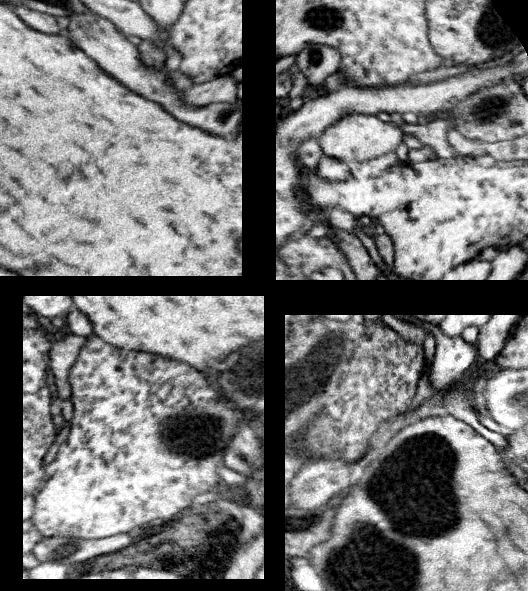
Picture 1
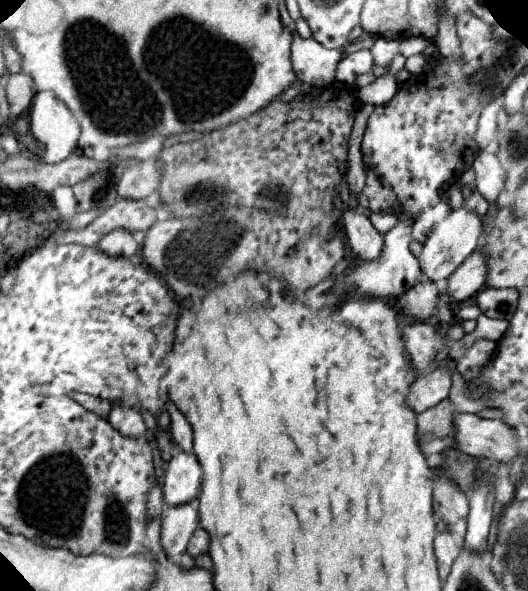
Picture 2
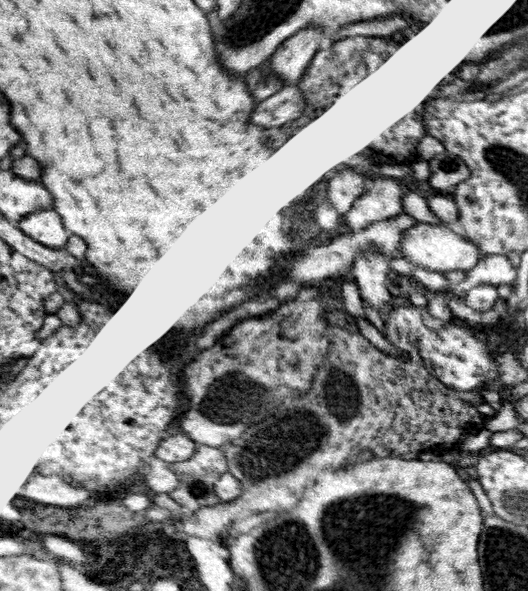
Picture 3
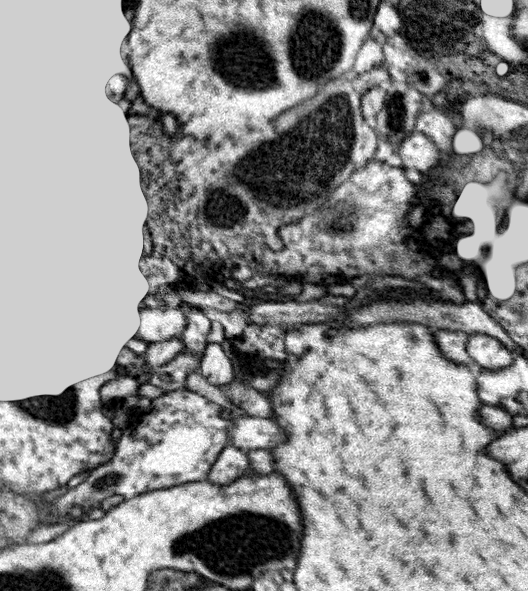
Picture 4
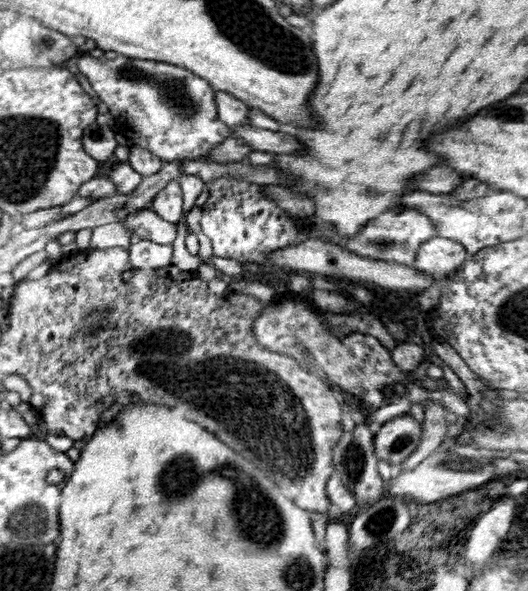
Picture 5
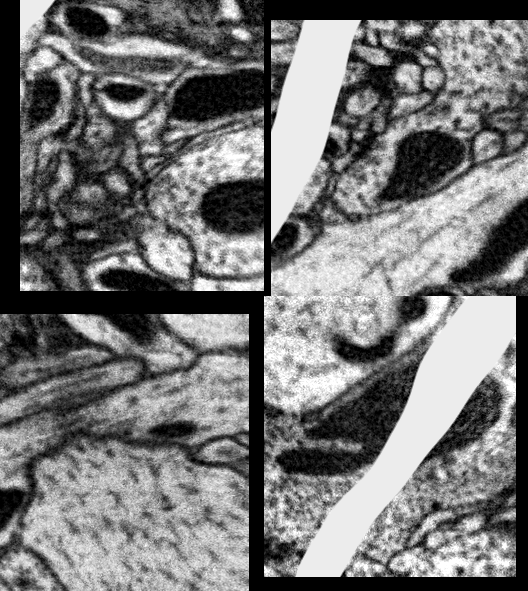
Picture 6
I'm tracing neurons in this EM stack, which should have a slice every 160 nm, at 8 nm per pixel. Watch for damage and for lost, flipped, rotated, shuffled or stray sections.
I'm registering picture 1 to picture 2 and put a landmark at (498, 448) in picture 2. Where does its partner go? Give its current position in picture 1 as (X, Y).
(156, 22)

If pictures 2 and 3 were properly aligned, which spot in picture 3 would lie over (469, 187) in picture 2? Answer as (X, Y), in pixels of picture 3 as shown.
(499, 282)

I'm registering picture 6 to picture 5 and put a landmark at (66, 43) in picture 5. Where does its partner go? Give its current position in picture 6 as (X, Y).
(305, 242)

